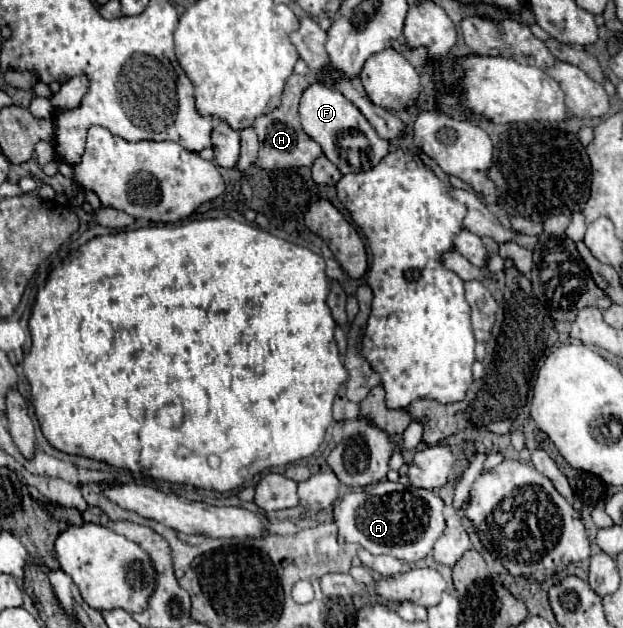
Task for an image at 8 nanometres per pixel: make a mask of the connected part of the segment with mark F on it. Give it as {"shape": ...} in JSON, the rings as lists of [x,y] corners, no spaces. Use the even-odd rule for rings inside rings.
{"shape":[[[313,81],[311,85],[307,85],[307,89],[301,95],[299,115],[303,131],[321,145],[327,159],[333,165],[337,165],[341,173],[357,173],[375,167],[389,153],[389,141],[377,137],[369,121],[361,117],[361,111],[349,99],[345,99],[337,89],[325,83]],[[355,133],[359,135],[355,137]]]}

